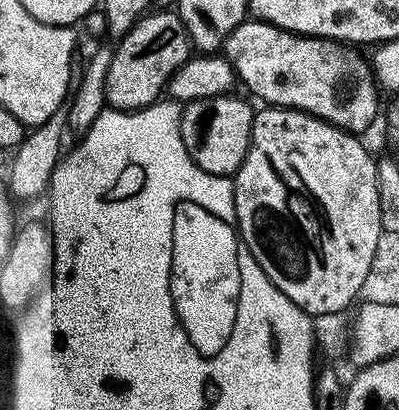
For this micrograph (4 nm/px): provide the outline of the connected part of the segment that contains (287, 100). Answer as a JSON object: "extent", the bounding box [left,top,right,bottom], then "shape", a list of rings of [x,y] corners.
{"extent":[223,19,379,135],"shape":[[[256,19],[248,20],[244,25],[235,27],[235,31],[231,31],[231,35],[225,40],[223,46],[223,56],[233,64],[238,82],[242,86],[245,84],[261,100],[261,103],[269,107],[297,109],[301,113],[309,113],[321,121],[326,121],[328,125],[334,125],[343,132],[354,135],[361,135],[364,129],[371,128],[373,120],[376,117],[378,120],[379,117],[377,78],[373,75],[370,58],[366,54],[364,57],[361,53],[364,52],[345,43],[288,33],[286,29],[280,29]]]}

